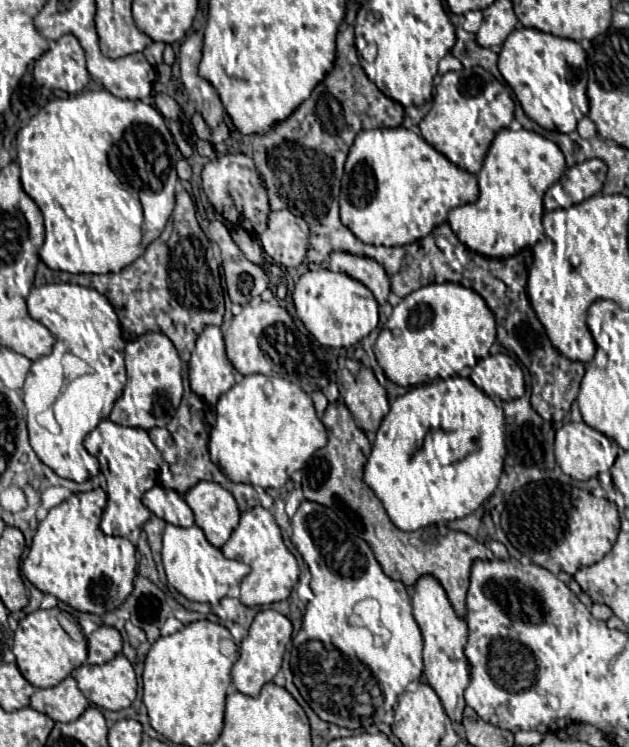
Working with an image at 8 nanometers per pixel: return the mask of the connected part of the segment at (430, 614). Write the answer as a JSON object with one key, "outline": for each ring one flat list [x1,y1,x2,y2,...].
{"outline":[[422,576,416,580,412,592,412,608,414,608,414,618,424,636,424,674,428,678,428,684,442,700,442,706,450,716,450,720,460,722,466,706,464,690,470,684,470,666,468,660,464,658,468,626,464,618,460,618,454,612,442,584,434,576]]}

